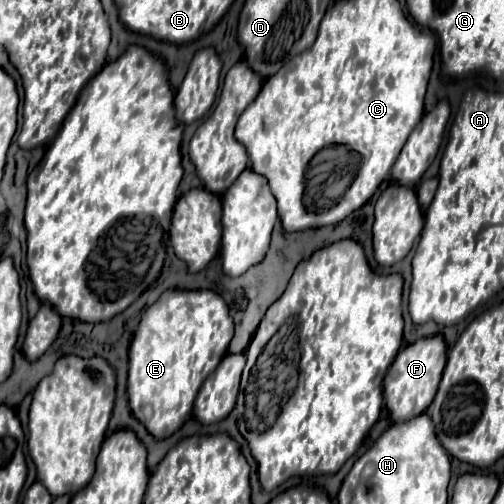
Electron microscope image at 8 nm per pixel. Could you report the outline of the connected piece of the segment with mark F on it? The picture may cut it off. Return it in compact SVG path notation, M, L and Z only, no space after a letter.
M440 334L416 340L396 354L390 370L384 376L384 400L394 422L404 422L406 418L414 418L414 414L422 414L426 410L426 406L434 400L434 390L438 388L444 364L446 344Z

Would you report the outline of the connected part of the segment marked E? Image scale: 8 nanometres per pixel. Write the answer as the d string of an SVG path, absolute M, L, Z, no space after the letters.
M170 288L142 312L136 334L128 348L128 398L134 416L148 428L154 438L174 434L188 418L198 388L206 376L224 358L234 334L234 320L226 302L212 290L176 290Z

